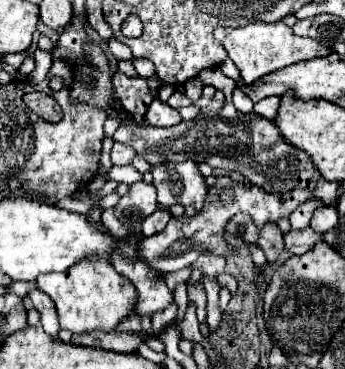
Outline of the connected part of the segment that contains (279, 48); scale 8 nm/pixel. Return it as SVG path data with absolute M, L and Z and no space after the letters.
M274 22L274 24L248 24L244 28L216 28L214 30L216 40L226 48L228 56L232 58L232 62L236 64L240 78L246 84L252 84L254 80L262 78L264 74L270 74L278 68L302 62L302 60L312 60L312 58L320 58L320 56L328 56L328 48L318 44L316 40L310 38L298 38L294 36L292 28L288 28L282 22Z

